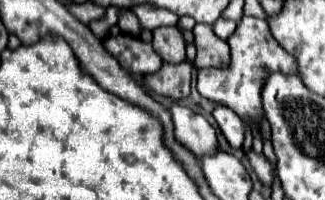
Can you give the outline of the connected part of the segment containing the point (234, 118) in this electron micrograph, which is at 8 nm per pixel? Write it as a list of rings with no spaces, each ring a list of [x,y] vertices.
[[[219,105],[213,109],[213,117],[221,129],[221,133],[225,135],[225,139],[229,141],[229,145],[233,149],[241,149],[243,145],[243,135],[245,135],[245,127],[239,119],[237,113],[231,113],[231,109]]]

